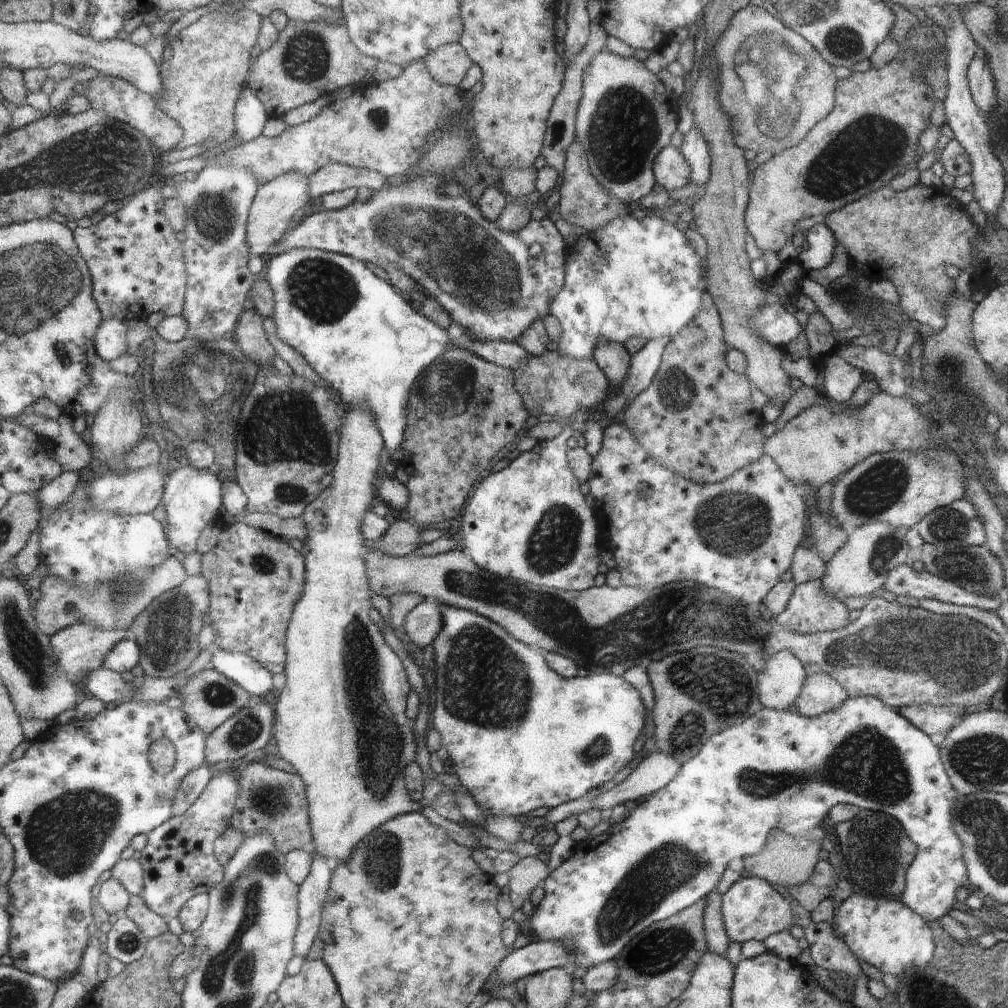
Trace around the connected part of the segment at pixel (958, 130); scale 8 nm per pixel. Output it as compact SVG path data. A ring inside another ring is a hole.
M956 4L940 6L947 14L949 26L946 30L946 50L947 54L947 94L944 98L945 122L951 128L954 138L962 144L971 160L973 188L976 202L984 210L987 217L994 217L1002 198L1006 194L1006 182L1004 180L1004 170L1000 160L994 156L992 144L990 144L990 134L986 126L985 116L980 112L978 105L974 102L970 94L967 70L976 54L978 48L972 38L970 31L964 26L964 20L960 16L961 8Z

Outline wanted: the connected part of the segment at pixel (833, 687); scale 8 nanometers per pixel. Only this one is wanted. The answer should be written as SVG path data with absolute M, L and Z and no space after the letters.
M807 674L802 692L796 698L796 710L807 717L836 712L849 699L846 688L828 674Z

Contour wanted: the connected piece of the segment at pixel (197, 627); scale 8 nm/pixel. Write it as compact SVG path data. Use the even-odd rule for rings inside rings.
M189 576L186 582L176 588L162 594L158 600L150 604L148 610L140 614L140 618L134 622L131 634L142 645L142 662L140 666L144 668L144 674L156 678L172 678L178 676L179 672L186 670L198 656L186 656L186 650L196 650L194 646L198 640L186 640L194 632L196 636L204 628L206 614L211 611L213 603L213 584L206 576ZM174 628L174 638L180 640L170 640L168 632Z

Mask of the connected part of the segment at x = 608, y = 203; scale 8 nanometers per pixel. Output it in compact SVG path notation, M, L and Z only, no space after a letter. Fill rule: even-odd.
M574 141L566 153L565 170L563 171L564 181L561 184L561 198L558 207L555 209L556 214L560 215L568 224L580 226L587 233L606 226L608 222L612 222L618 213L630 213L631 207L624 206L620 200L612 198L606 190L602 190L596 182L593 173L588 167L589 158L585 152L582 152L582 146Z

